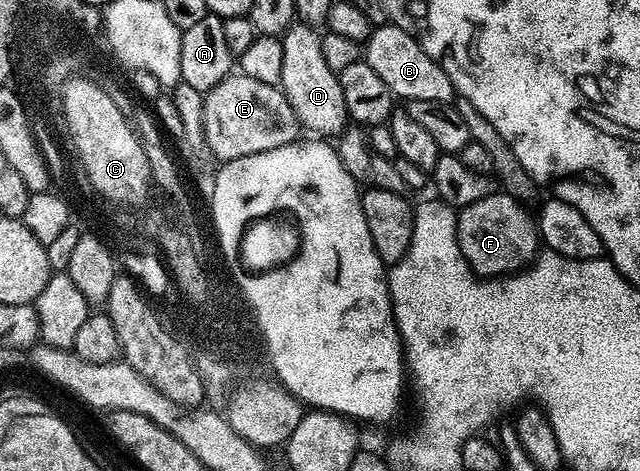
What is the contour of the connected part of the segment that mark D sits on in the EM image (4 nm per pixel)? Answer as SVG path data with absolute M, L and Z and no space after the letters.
M294 22L282 36L285 49L279 87L283 96L293 105L300 124L312 131L315 137L339 137L348 126L345 97L341 94L338 74L325 62L325 49L320 32L306 23Z

